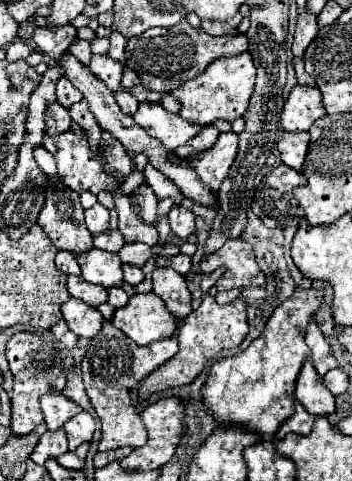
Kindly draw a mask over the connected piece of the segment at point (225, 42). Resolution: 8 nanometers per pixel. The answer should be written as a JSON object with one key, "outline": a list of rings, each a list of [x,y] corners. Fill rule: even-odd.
{"outline":[[[181,21],[175,27],[155,27],[143,35],[127,39],[125,57],[127,67],[139,75],[141,85],[145,89],[173,91],[181,83],[205,71],[205,67],[213,59],[219,59],[221,55],[237,55],[245,49],[247,49],[247,37],[243,33],[233,37],[213,37],[203,29],[193,29],[187,21]]]}

